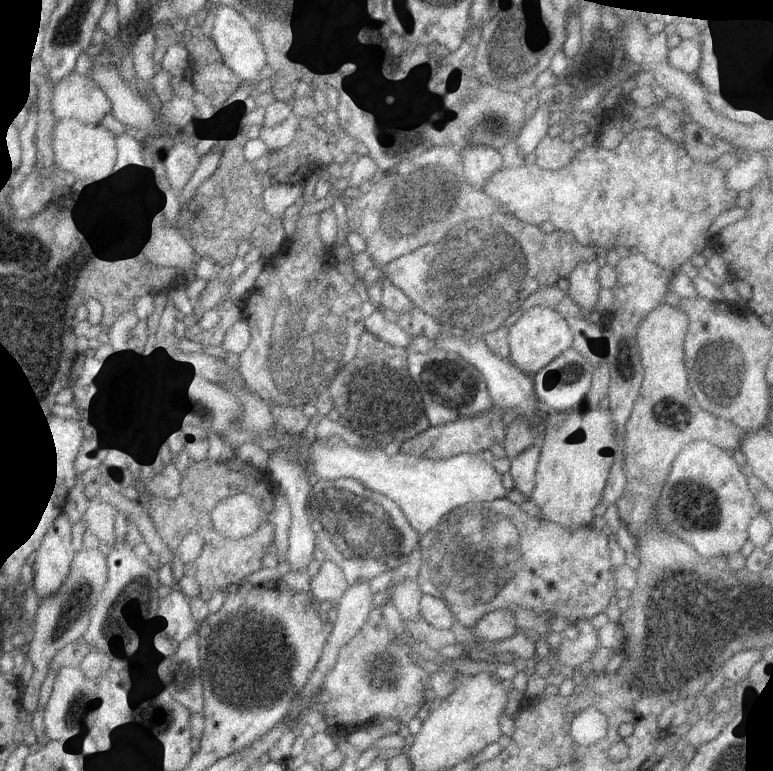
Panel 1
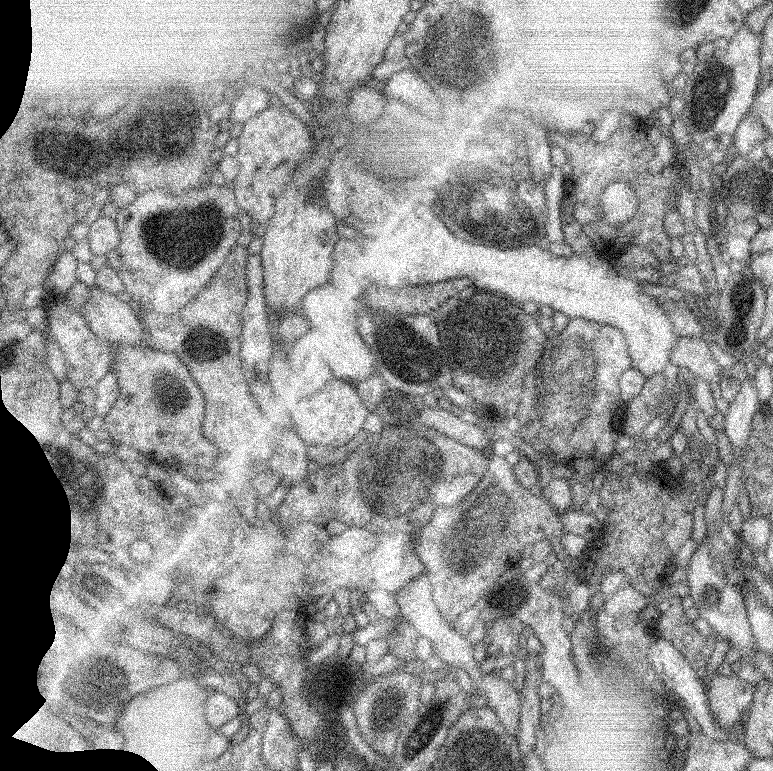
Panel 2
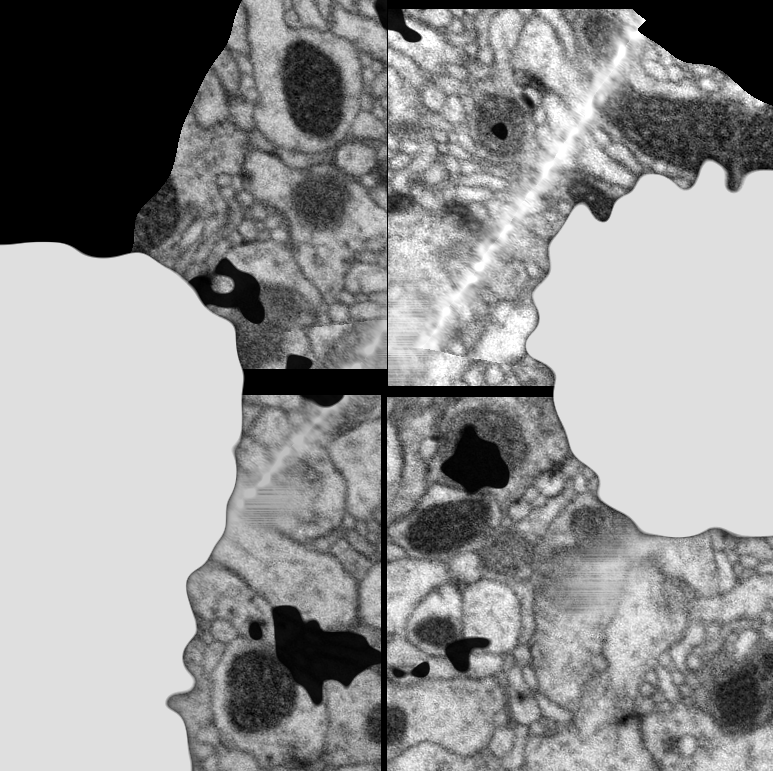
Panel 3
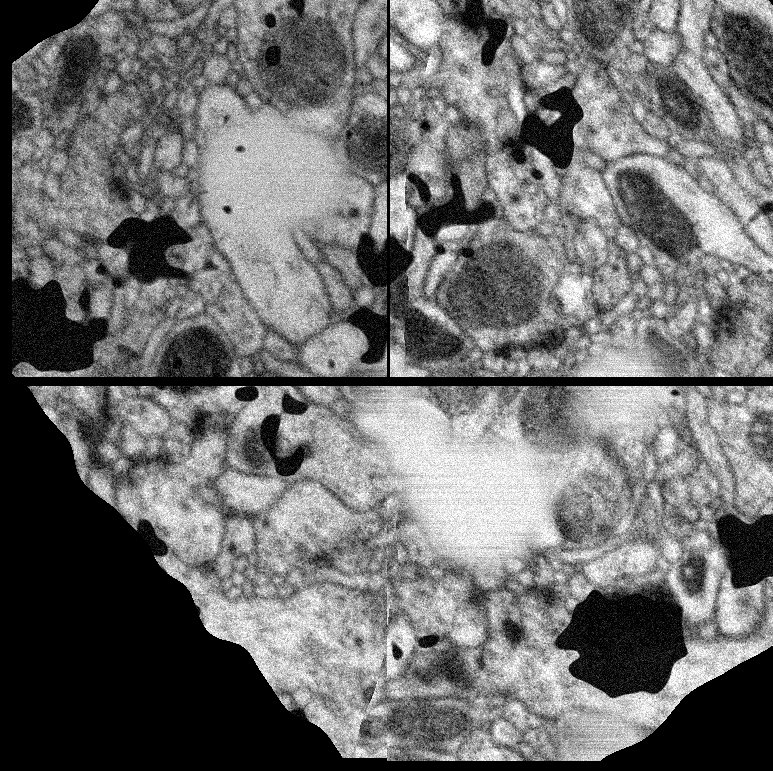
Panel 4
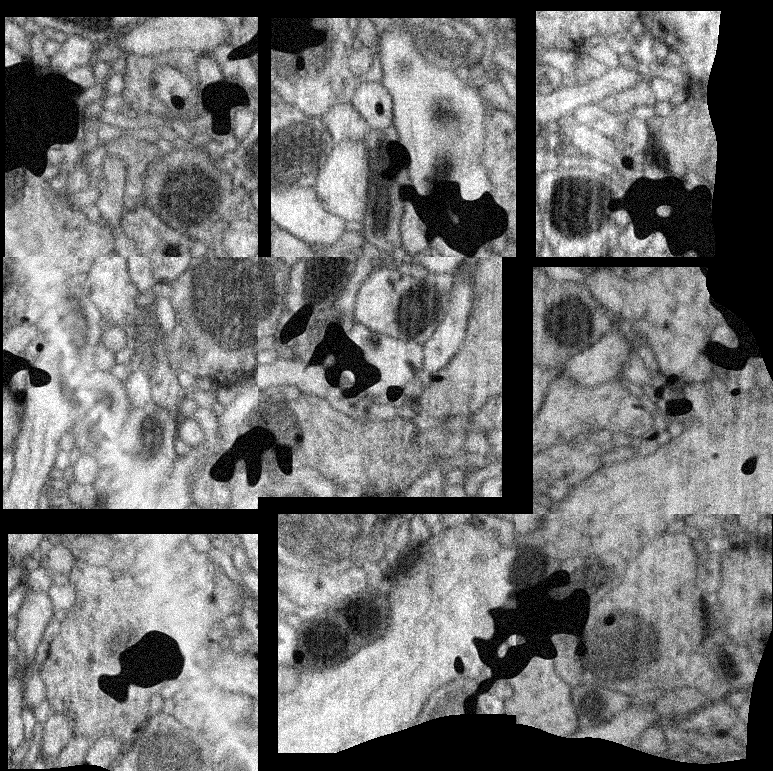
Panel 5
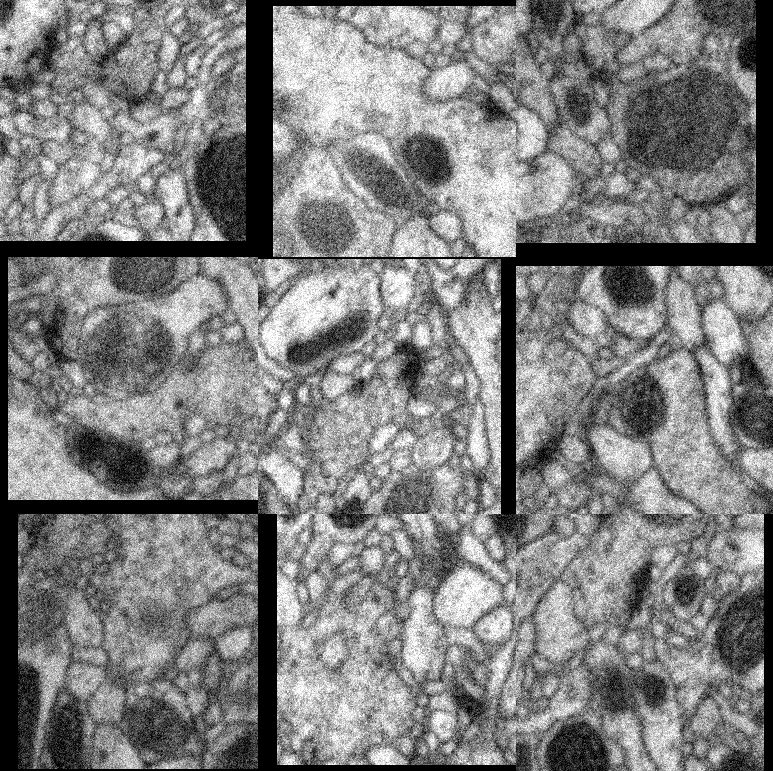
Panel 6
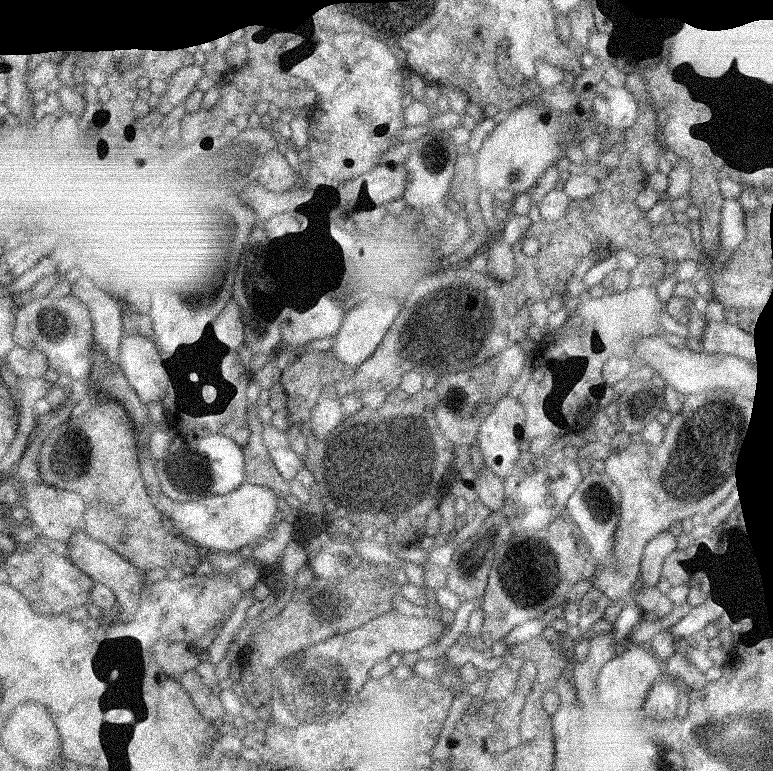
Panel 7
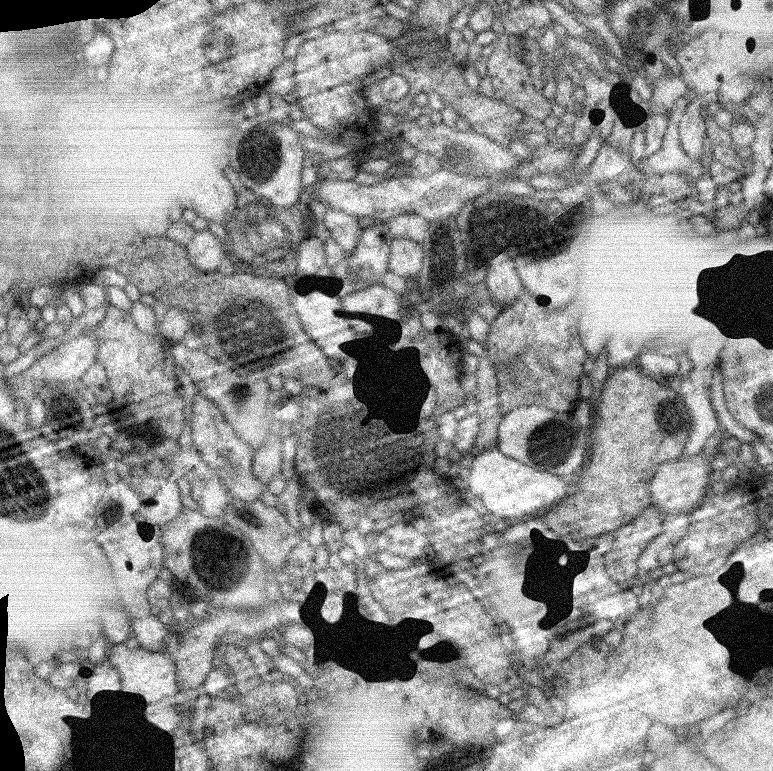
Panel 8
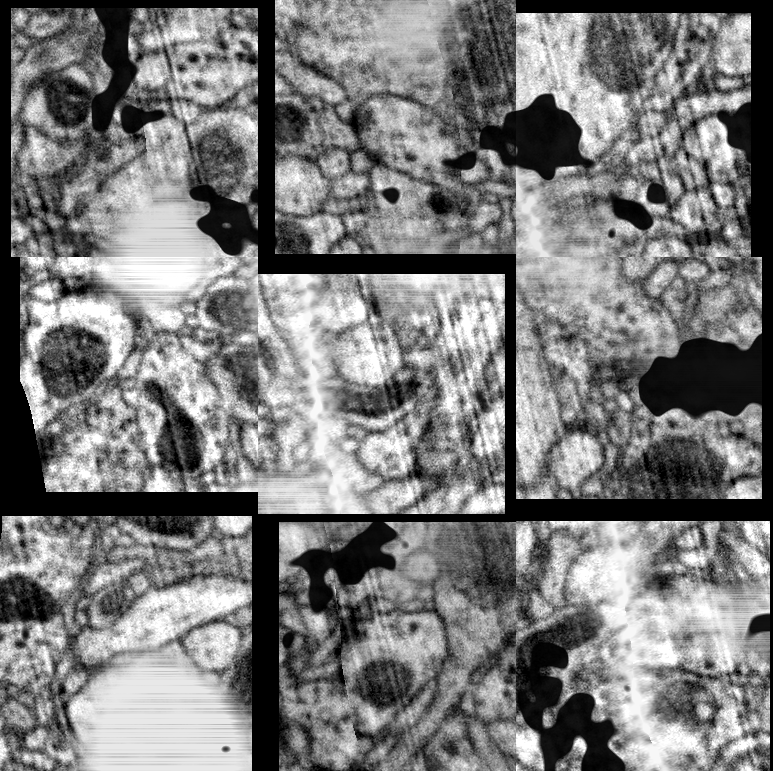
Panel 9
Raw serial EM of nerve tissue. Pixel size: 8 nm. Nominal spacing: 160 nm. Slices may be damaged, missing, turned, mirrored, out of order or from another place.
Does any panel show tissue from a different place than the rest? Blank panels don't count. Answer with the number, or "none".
9

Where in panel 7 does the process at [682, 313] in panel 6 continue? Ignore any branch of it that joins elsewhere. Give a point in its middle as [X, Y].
[107, 313]

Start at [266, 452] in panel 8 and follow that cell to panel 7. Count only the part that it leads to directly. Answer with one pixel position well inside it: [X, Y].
[490, 489]

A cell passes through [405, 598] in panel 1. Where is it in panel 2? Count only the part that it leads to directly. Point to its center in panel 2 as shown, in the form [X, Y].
[408, 85]

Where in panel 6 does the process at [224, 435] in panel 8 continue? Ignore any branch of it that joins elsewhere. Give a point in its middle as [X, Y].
[559, 635]

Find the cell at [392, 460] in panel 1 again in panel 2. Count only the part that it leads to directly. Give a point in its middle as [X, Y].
[427, 252]

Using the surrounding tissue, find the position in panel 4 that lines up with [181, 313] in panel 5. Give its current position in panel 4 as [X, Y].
[553, 257]

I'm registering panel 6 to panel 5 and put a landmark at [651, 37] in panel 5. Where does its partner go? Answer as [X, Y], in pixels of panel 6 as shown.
[35, 94]

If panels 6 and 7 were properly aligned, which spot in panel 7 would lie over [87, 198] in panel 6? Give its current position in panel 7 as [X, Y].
[46, 270]

